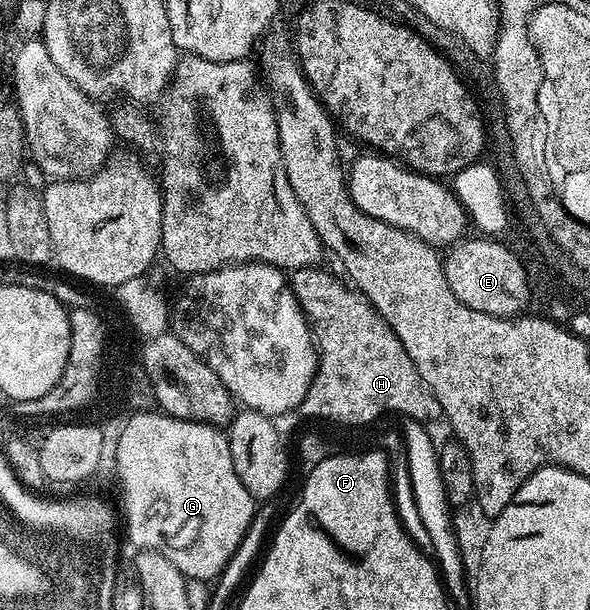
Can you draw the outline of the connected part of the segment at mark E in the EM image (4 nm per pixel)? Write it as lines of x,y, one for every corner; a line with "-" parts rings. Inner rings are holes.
490,236
467,237
449,247
444,258
444,269
452,292
468,308
491,314
497,318
512,318
523,313
522,310
532,302
529,281
525,268
515,256
509,245
496,242
-
470,238
470,239
469,239
-
467,241
467,242
466,242

